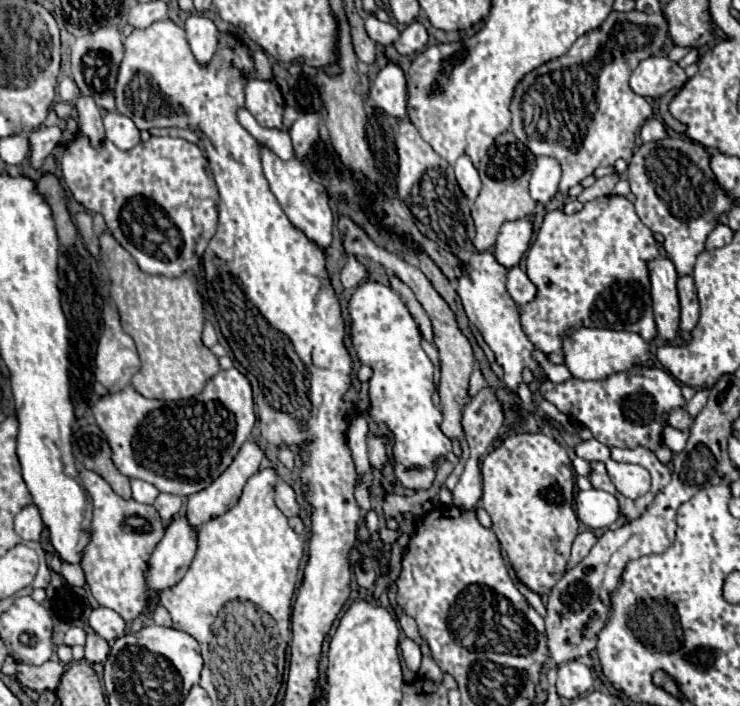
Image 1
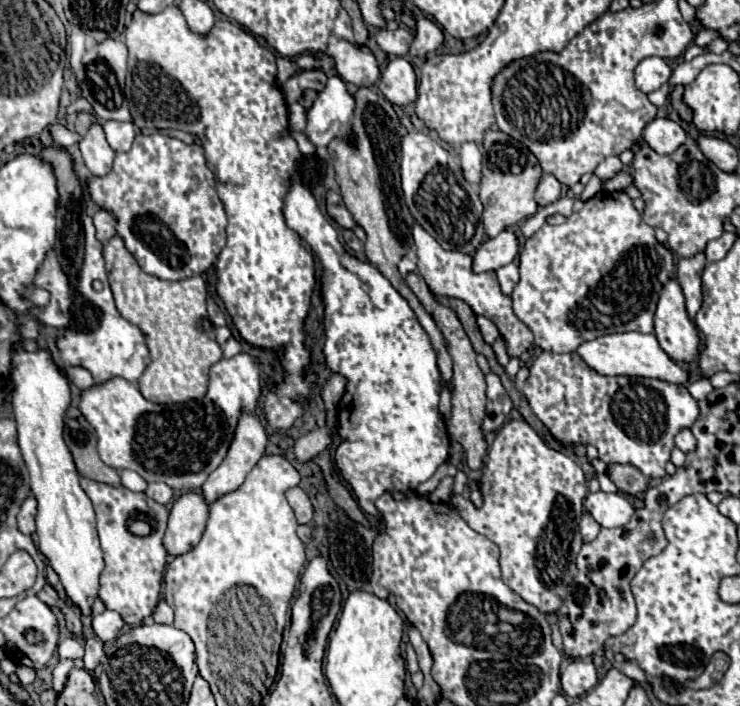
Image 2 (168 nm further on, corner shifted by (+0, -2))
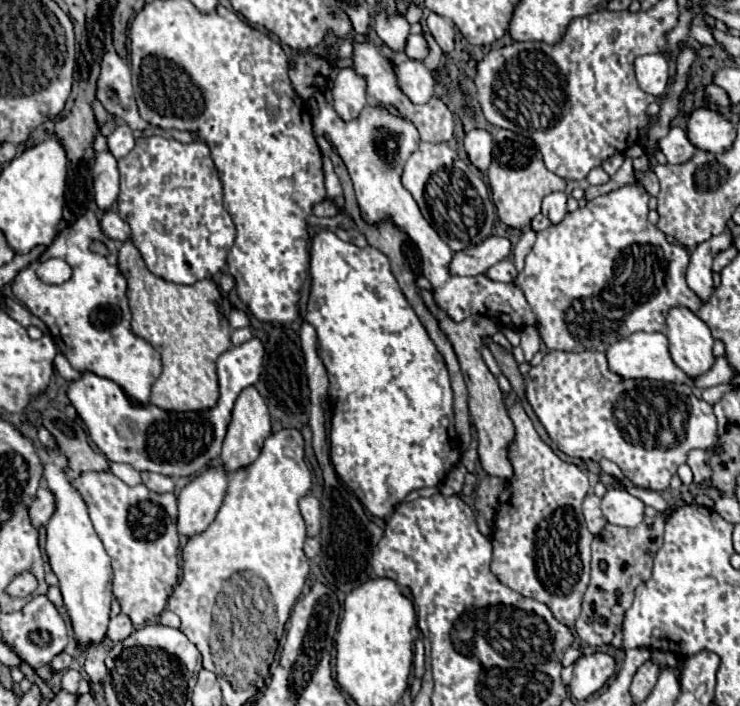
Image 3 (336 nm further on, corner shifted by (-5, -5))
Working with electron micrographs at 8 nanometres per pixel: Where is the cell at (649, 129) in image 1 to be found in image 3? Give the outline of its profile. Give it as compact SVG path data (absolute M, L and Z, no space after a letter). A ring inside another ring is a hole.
M671 125L669 133L659 139L659 149L665 153L669 163L685 163L697 151L695 145L689 141L687 133L677 125Z

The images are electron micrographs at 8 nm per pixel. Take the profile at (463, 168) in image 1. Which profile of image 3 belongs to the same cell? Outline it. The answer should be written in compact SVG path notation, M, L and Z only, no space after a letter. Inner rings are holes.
M473 129L465 137L465 151L469 155L469 161L481 173L485 173L487 167L489 167L489 163L491 163L491 147L493 147L493 139L483 129Z

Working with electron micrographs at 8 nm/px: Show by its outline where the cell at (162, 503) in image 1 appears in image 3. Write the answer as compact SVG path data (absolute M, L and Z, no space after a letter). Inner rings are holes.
M143 473L141 475L143 483L147 485L147 489L155 491L155 493L171 493L173 491L173 479L169 477L161 477L159 473Z

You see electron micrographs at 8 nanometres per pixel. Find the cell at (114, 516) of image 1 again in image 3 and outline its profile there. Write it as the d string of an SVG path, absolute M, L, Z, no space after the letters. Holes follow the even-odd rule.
M83 473L73 481L81 497L85 499L89 507L89 515L93 521L93 527L99 535L99 539L105 545L105 551L111 557L113 565L113 595L121 605L121 613L125 613L135 627L143 627L151 621L157 619L157 615L165 609L167 599L173 591L173 585L177 583L179 575L179 563L177 563L177 553L179 553L179 535L177 535L177 499L173 493L163 493L157 495L145 485L135 485L129 487L125 485L119 477L113 473Z

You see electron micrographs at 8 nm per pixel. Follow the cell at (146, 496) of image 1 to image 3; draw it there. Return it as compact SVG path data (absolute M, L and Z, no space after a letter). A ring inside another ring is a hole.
M111 463L111 473L115 473L121 481L127 485L139 485L141 483L141 473L135 471L131 465L125 463Z

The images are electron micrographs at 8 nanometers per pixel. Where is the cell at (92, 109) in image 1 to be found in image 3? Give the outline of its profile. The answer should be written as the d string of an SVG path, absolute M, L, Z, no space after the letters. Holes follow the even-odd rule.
M97 151L93 163L93 189L95 203L101 209L109 209L119 193L119 169L117 159L109 151Z

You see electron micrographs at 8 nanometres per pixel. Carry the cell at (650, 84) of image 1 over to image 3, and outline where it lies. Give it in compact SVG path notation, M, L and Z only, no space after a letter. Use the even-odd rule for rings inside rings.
M643 55L635 59L635 75L639 87L655 97L661 97L669 83L669 63L663 55Z

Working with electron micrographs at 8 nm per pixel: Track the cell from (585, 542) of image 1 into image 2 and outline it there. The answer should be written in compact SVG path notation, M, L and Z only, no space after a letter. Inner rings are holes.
M586 512L582 516L582 522L580 522L580 532L582 532L582 540L584 542L590 542L596 538L596 534L600 532L600 524Z

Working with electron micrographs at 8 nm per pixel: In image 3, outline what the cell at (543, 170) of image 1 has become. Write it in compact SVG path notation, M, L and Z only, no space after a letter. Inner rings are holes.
M563 191L549 193L543 199L543 215L547 215L553 223L559 223L567 215L567 195Z

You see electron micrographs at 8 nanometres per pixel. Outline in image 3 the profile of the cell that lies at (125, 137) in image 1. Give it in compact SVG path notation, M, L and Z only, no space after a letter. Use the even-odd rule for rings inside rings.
M125 123L117 125L117 127L115 127L115 131L107 137L107 145L109 145L109 151L111 151L117 159L125 157L125 155L135 147L133 131L131 131Z

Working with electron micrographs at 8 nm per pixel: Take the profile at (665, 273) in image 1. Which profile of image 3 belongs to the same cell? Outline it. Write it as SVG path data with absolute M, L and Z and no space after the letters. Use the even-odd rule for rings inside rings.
M671 307L665 323L667 323L665 335L669 339L669 353L671 353L671 359L675 361L675 365L679 369L683 369L689 377L697 377L697 375L705 373L715 361L715 357L711 353L713 337L711 337L709 327L687 307Z

